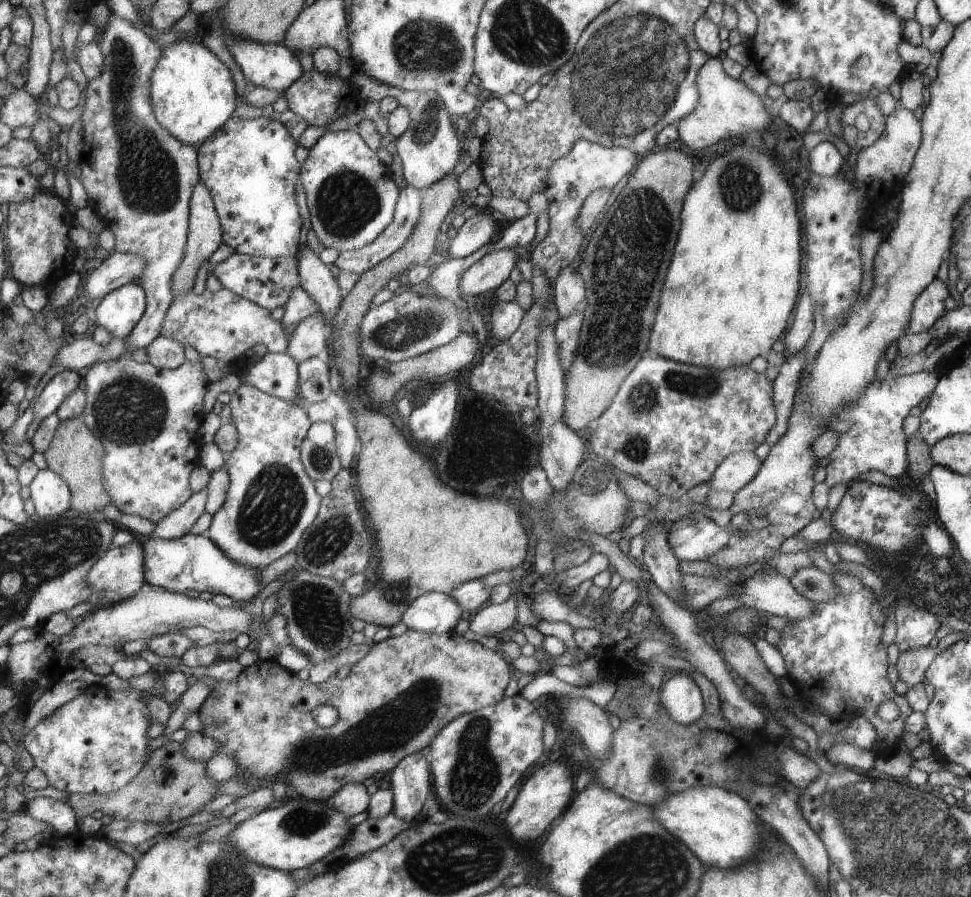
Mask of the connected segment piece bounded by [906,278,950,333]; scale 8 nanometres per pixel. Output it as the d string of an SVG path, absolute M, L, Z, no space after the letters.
M936 278L913 304L912 319L906 333L919 333L928 331L937 322L937 318L947 311L945 300L950 296L948 288L942 280Z

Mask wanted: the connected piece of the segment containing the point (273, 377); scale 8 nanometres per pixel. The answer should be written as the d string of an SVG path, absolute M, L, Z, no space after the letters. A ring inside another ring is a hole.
M268 352L246 370L241 380L244 385L295 404L299 399L299 368L300 364L289 353Z

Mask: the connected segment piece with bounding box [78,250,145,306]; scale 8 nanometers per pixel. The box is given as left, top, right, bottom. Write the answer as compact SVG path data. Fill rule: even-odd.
M116 250L103 264L96 270L92 271L90 276L86 278L83 285L80 286L79 294L84 297L87 306L98 305L111 292L122 288L122 285L132 283L135 278L142 276L145 267L145 258L142 255L132 253L121 253Z

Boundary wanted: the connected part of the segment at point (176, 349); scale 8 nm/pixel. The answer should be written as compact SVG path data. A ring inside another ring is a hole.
M162 334L145 349L148 355L147 362L159 369L175 369L186 360L184 345Z

